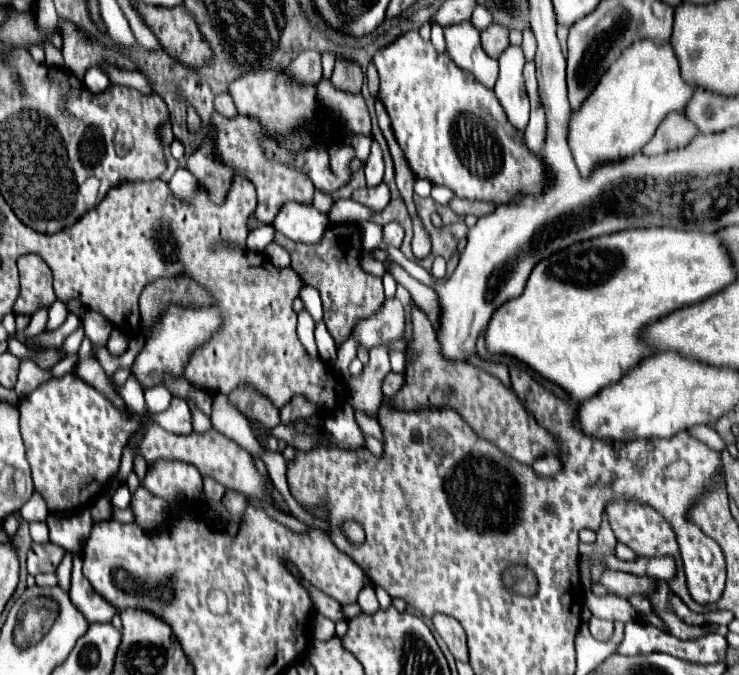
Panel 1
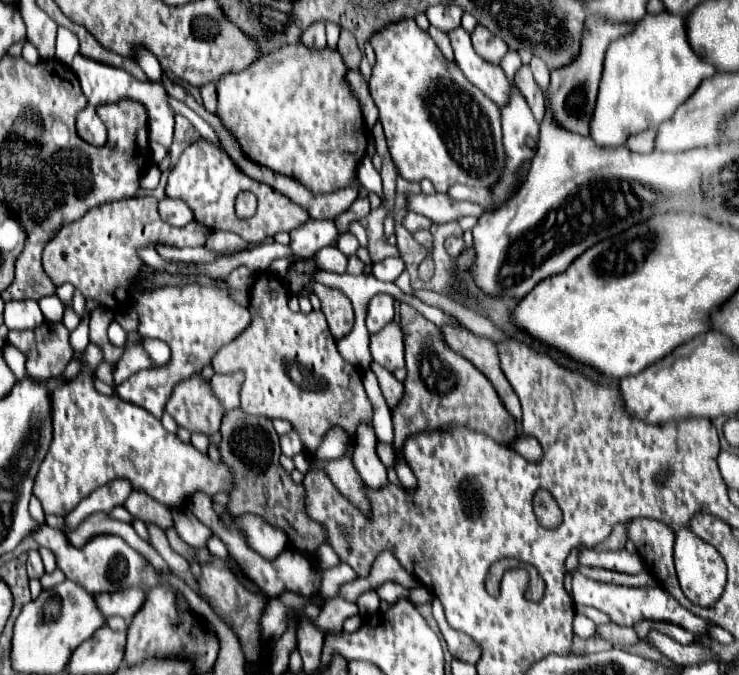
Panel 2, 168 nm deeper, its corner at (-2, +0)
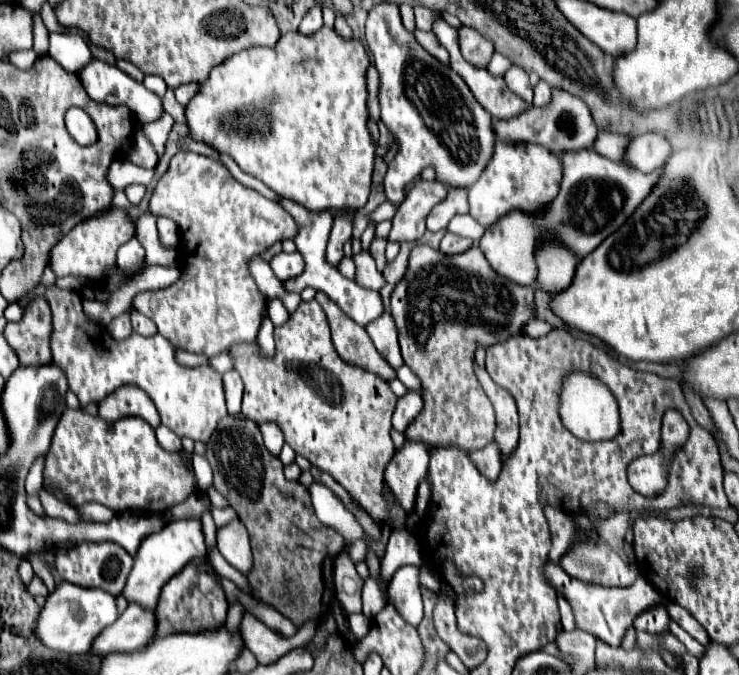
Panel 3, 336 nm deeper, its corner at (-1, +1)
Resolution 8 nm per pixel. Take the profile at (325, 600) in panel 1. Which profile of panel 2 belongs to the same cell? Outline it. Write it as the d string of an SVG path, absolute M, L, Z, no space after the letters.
M224 514L222 520L238 520L236 524L242 526L242 530L246 530L248 534L248 544L264 558L274 558L278 556L278 552L282 552L288 544L286 544L286 536L282 530L266 524L260 516L254 514L244 514L240 518L234 518L230 514Z

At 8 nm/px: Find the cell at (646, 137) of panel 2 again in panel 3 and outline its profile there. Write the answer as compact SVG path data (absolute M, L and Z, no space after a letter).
M601 131L599 137L597 137L597 141L595 141L595 149L599 153L603 153L603 157L621 161L625 157L629 141L631 141L631 137L627 137L627 135L617 135L617 133Z

